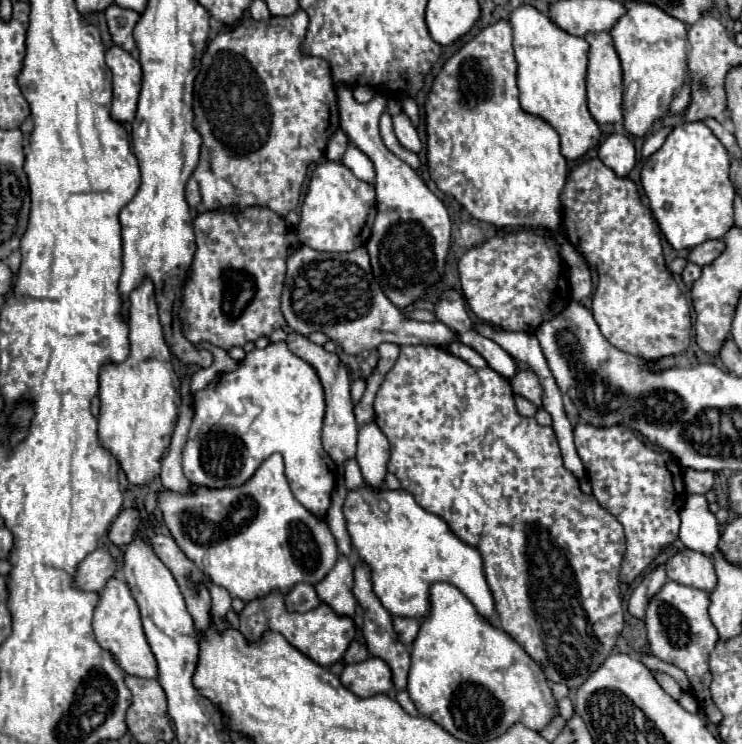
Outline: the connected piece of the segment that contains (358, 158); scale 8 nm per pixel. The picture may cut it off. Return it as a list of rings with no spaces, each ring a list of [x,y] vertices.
[[[349,143],[347,151],[345,151],[345,155],[343,155],[343,163],[355,173],[357,179],[369,181],[369,183],[375,181],[375,169],[373,169],[371,159],[369,159],[363,151],[359,151],[355,145]]]

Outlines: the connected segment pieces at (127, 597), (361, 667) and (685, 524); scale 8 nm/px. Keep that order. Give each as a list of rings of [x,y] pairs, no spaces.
[[[111,577],[111,581],[107,581],[105,589],[99,593],[99,603],[97,603],[95,615],[93,615],[93,631],[95,631],[99,645],[115,657],[115,663],[127,675],[147,677],[147,679],[157,677],[155,655],[153,655],[153,651],[147,643],[147,637],[143,633],[139,607],[137,607],[137,603],[135,603],[135,599],[133,599],[133,595],[127,589],[127,583],[123,579]]]
[[[369,657],[361,663],[345,665],[339,677],[341,677],[341,683],[359,697],[389,693],[393,689],[391,669],[379,657]]]
[[[689,495],[685,507],[679,511],[679,519],[679,539],[683,541],[683,545],[711,557],[717,549],[721,529],[717,517],[709,511],[705,495]]]

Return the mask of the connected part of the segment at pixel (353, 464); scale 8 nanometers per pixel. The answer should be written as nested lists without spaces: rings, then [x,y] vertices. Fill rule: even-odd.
[[[351,459],[351,461],[345,461],[345,463],[343,463],[343,475],[345,475],[345,485],[347,485],[347,489],[357,489],[357,487],[361,487],[363,477],[361,477],[361,469],[359,469],[357,459]]]

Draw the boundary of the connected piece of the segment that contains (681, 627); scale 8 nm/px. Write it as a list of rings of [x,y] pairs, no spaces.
[[[667,581],[659,593],[649,601],[647,613],[645,613],[645,623],[647,623],[647,639],[651,643],[651,651],[655,657],[659,657],[665,663],[671,663],[679,669],[685,671],[691,691],[697,697],[701,711],[705,717],[713,723],[721,721],[719,709],[711,701],[709,693],[709,683],[711,683],[711,673],[709,673],[709,653],[713,651],[719,635],[715,633],[715,625],[709,619],[707,613],[709,607],[709,595],[707,591],[687,587],[675,581]]]

